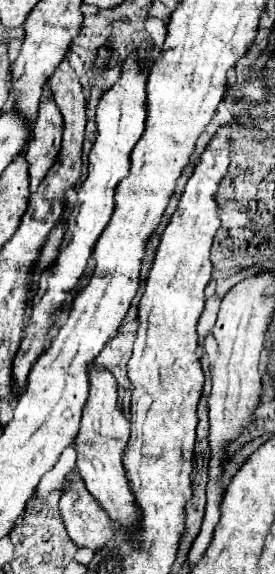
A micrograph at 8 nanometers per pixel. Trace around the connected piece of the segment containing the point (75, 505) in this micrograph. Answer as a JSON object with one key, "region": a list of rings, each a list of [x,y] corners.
{"region":[[[74,472],[66,476],[58,508],[74,544],[96,552],[112,538],[112,520],[86,490],[80,474]]]}

